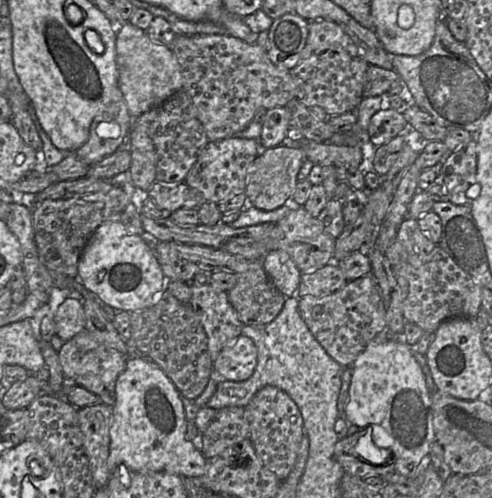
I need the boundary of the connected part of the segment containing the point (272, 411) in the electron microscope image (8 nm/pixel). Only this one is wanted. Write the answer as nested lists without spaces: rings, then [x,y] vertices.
[[[266,385],[245,406],[250,426],[250,440],[264,466],[278,479],[285,480],[292,471],[304,434],[302,414],[293,399],[278,387]]]

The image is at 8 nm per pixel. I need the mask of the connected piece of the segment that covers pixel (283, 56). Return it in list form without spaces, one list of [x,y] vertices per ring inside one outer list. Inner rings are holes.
[[[296,13],[274,19],[269,31],[267,55],[276,66],[291,71],[301,61],[308,39],[309,21]]]

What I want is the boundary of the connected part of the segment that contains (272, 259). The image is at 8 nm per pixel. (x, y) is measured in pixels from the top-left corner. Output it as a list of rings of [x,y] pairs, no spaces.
[[[272,250],[262,259],[262,266],[285,297],[296,295],[300,286],[301,271],[283,250]]]

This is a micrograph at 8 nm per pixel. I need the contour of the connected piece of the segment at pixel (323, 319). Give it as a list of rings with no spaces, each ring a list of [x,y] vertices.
[[[372,274],[349,281],[328,295],[307,295],[300,298],[299,311],[317,341],[343,367],[352,367],[358,356],[377,336],[387,333],[384,300]]]

